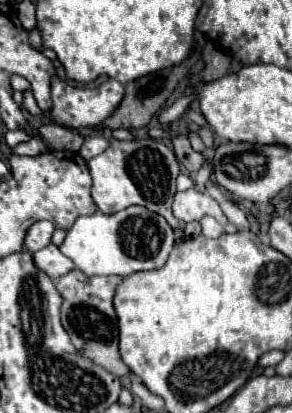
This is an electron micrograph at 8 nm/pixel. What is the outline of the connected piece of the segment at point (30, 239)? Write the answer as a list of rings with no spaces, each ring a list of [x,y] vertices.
[[[40,220],[40,222],[32,224],[26,232],[24,248],[28,248],[28,252],[36,252],[36,250],[48,246],[50,238],[52,238],[52,232],[54,232],[54,224],[48,222],[48,220]]]

